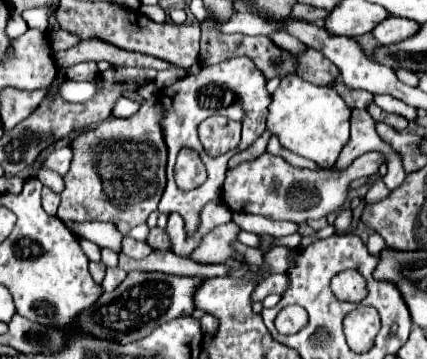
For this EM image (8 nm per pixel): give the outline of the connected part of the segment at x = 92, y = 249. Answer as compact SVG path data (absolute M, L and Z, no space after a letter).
M84 238L80 239L80 245L82 246L82 249L84 250L84 253L88 257L89 261L100 261L101 248L98 245Z

